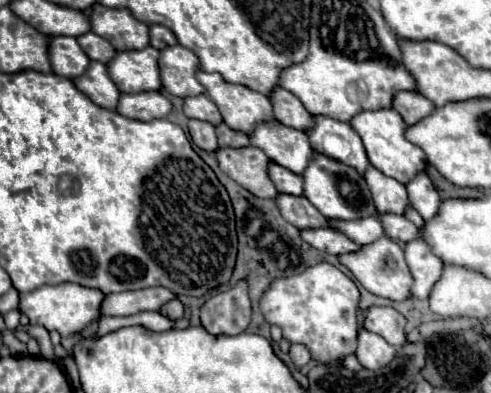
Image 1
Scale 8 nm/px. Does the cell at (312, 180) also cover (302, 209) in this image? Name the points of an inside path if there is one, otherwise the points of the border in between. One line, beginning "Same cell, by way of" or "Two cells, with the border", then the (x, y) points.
Two cells, with the border (303, 196), (305, 196), (327, 218)

